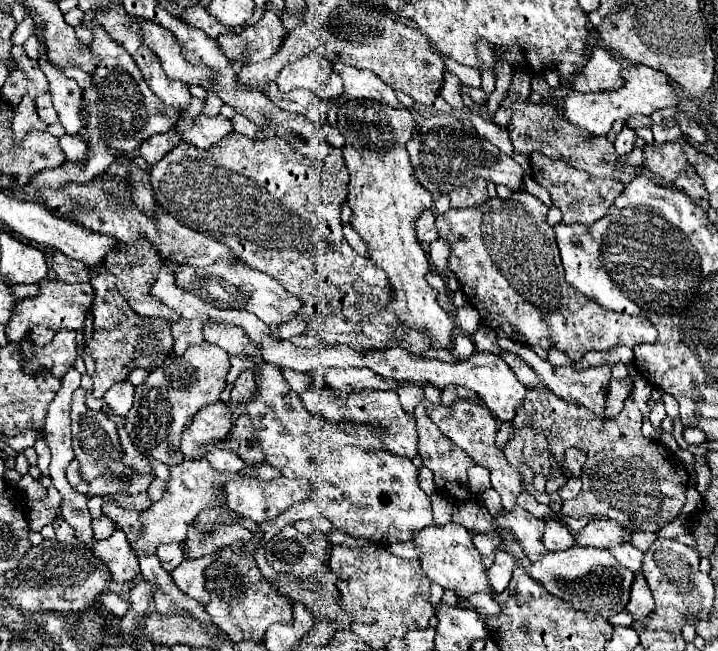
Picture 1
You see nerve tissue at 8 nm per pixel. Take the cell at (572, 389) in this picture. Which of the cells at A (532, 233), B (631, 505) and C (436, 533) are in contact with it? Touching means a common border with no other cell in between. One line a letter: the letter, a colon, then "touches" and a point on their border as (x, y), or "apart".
A: touches (514, 341)
B: touches (573, 402)
C: apart

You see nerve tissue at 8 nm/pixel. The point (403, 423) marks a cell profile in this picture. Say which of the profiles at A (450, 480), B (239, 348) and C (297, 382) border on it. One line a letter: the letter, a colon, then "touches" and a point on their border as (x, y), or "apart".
A: touches (417, 436)
B: touches (313, 413)
C: touches (308, 389)

